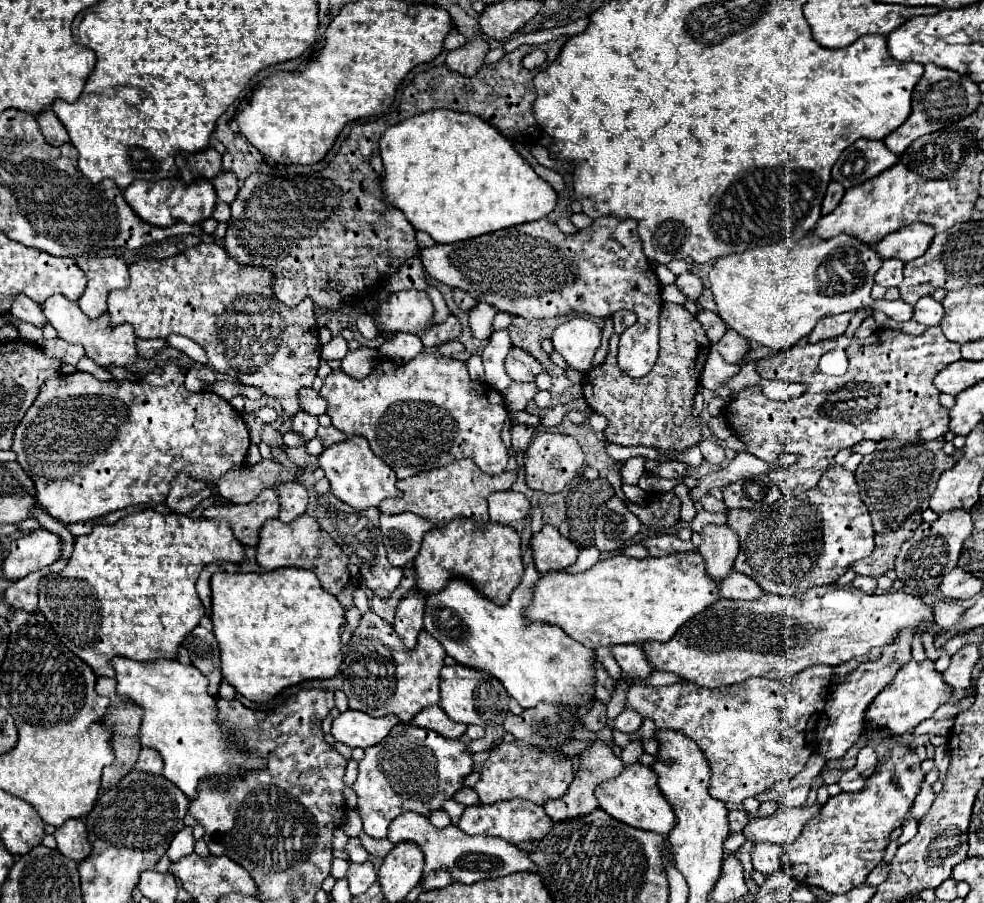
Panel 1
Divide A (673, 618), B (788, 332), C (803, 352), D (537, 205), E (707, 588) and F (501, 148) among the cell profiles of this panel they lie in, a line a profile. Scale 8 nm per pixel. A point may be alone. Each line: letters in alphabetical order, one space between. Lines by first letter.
A E
B
C
D F

